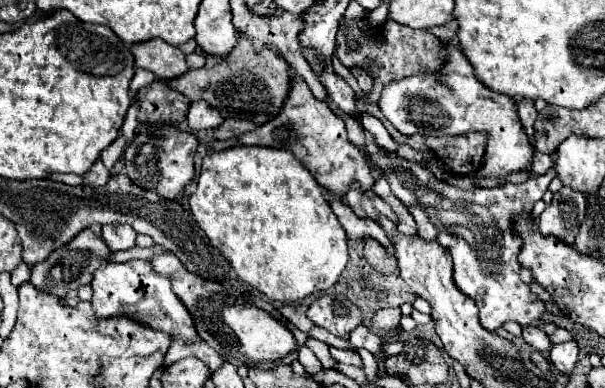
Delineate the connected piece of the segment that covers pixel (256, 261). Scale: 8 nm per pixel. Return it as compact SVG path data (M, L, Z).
M234 146L208 154L202 160L198 186L188 198L188 204L194 220L204 230L210 244L222 252L244 282L266 294L270 300L298 302L314 292L328 290L346 268L346 234L326 202L324 190L290 150Z

